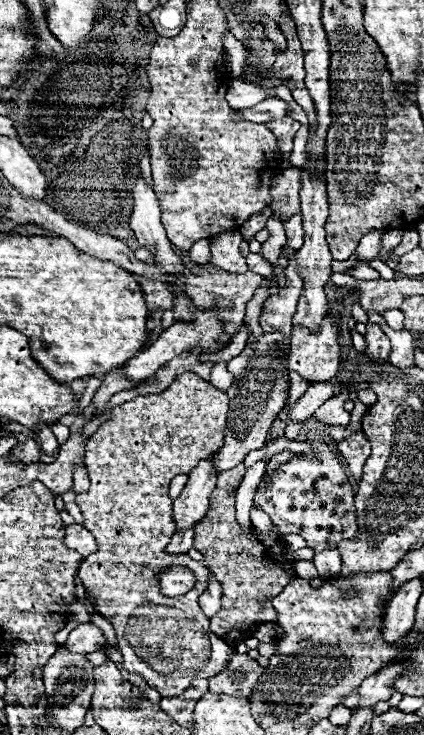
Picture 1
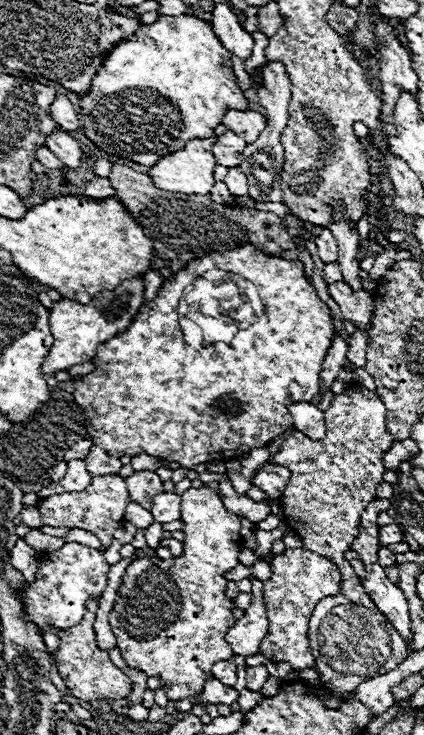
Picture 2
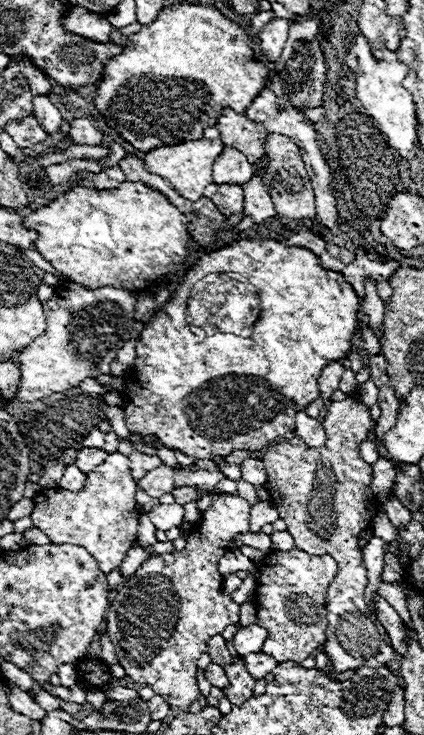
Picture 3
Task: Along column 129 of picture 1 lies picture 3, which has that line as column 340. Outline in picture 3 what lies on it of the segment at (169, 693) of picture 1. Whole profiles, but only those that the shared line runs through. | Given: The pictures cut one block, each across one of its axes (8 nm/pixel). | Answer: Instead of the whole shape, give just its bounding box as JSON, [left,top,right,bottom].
[262,394,384,672]

